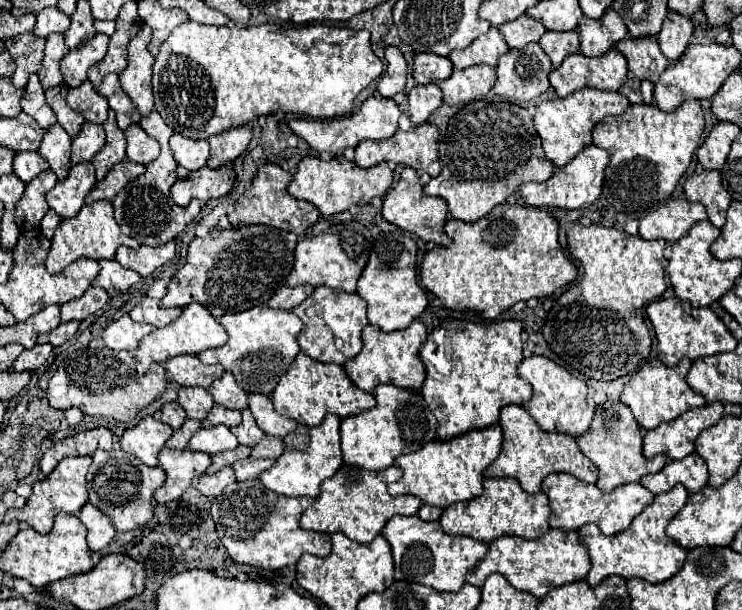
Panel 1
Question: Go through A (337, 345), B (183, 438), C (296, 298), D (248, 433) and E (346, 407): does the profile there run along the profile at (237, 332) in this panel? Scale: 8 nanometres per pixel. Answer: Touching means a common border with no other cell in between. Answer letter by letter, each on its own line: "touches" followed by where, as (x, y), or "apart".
A: touches (301, 329)
B: apart
C: touches (278, 308)
D: apart
E: touches (284, 373)

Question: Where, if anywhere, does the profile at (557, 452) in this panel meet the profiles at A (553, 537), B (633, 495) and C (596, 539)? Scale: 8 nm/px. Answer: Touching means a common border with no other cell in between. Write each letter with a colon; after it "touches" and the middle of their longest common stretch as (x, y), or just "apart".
A: apart
B: touches (566, 473)
C: apart

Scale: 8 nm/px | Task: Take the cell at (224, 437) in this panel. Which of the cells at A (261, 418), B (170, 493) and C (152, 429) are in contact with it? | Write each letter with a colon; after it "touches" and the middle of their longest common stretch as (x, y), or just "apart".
A: apart
B: touches (200, 451)
C: apart

